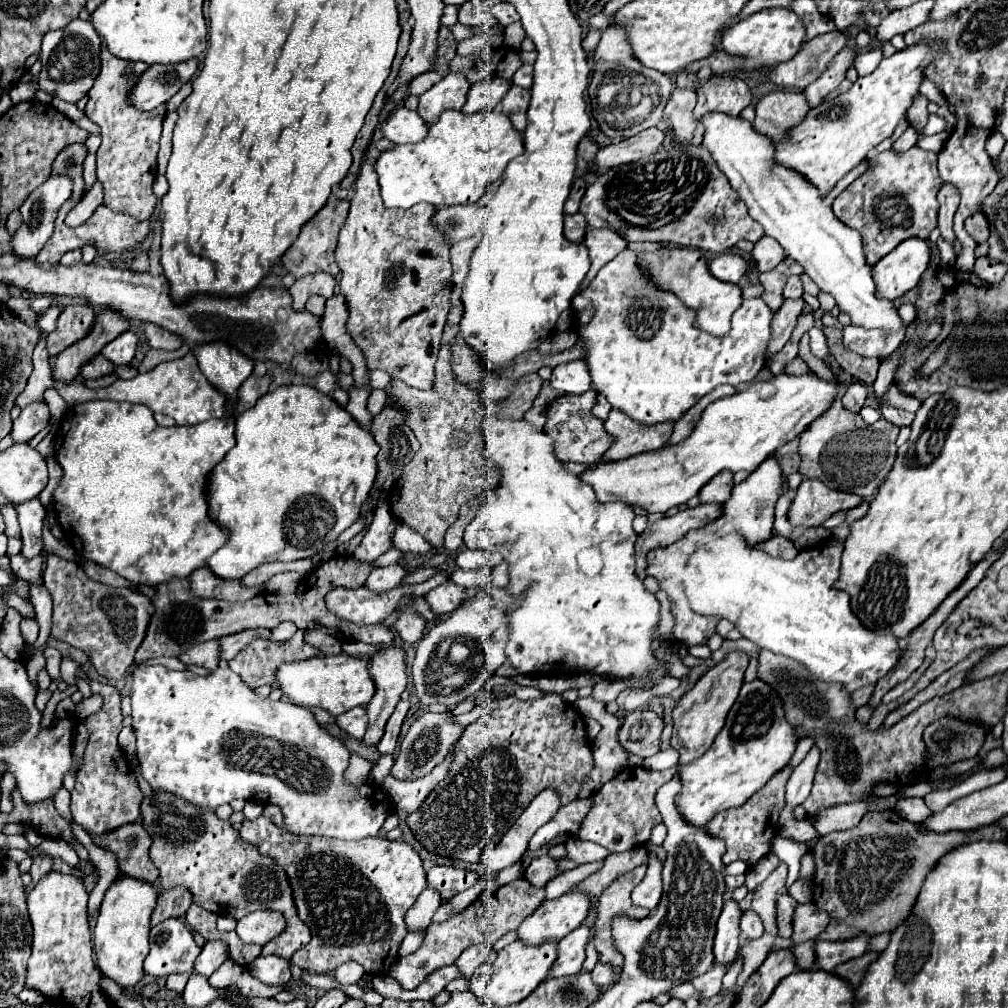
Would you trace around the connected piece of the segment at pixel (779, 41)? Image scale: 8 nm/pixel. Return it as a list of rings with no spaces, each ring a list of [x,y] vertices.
[[[768,8],[736,24],[730,24],[722,34],[720,46],[722,50],[726,50],[726,54],[744,58],[744,72],[754,72],[794,58],[802,46],[804,34],[806,32],[802,30],[802,20],[794,18],[794,14],[790,14],[788,8]]]

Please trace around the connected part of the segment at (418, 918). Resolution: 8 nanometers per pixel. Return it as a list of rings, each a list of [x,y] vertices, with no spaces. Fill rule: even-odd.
[[[424,888],[424,892],[416,900],[416,904],[406,912],[406,928],[414,930],[414,932],[426,930],[430,926],[434,912],[438,910],[440,902],[442,900],[438,898],[438,894],[434,894],[430,888]]]

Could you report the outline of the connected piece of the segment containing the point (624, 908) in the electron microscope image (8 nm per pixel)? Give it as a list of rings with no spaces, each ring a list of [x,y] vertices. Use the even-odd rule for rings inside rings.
[[[638,866],[630,872],[626,872],[624,876],[616,878],[594,902],[594,910],[596,910],[594,946],[598,952],[598,962],[606,962],[606,964],[614,966],[614,970],[616,970],[614,980],[612,980],[614,984],[618,982],[620,972],[622,972],[622,958],[610,942],[610,918],[614,918],[614,914],[626,914],[628,918],[640,920],[650,914],[648,910],[634,906],[630,900],[632,888],[644,878],[644,874],[646,874],[646,866]]]

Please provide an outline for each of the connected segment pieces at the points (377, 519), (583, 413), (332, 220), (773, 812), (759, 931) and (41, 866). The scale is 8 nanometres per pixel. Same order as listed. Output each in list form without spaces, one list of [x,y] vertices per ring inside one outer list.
[[[376,500],[374,520],[372,520],[368,532],[364,534],[362,544],[356,548],[354,558],[358,558],[362,562],[372,562],[378,556],[382,556],[392,546],[394,528],[396,528],[396,520],[390,514],[388,502],[386,500]]]
[[[590,390],[580,396],[562,396],[556,398],[548,406],[548,422],[544,426],[546,434],[554,438],[554,452],[562,462],[584,462],[584,464],[598,464],[602,460],[602,454],[606,452],[606,446],[610,446],[610,438],[606,438],[606,432],[602,430],[602,420],[594,418],[590,414],[594,406],[596,392]]]
[[[338,198],[328,200],[326,206],[314,218],[310,218],[310,222],[306,222],[302,226],[300,236],[286,250],[286,254],[282,254],[280,262],[288,270],[288,274],[292,274],[294,278],[302,278],[306,274],[316,274],[316,270],[320,270],[320,272],[326,272],[326,274],[336,278],[340,270],[338,270],[338,264],[334,260],[334,250],[336,250],[338,232],[340,232],[346,216],[348,216],[348,202],[346,200],[338,200]]]
[[[792,768],[780,770],[776,776],[770,778],[770,782],[766,782],[766,786],[762,786],[754,796],[750,796],[742,806],[724,810],[722,814],[716,814],[706,824],[706,832],[714,838],[724,840],[726,844],[726,854],[722,858],[724,864],[730,864],[734,860],[744,860],[748,866],[754,866],[770,852],[768,844],[780,830],[778,818],[780,818],[780,810],[784,808],[784,786],[790,774]]]
[[[745,911],[740,919],[741,935],[748,939],[757,939],[764,933],[762,921],[754,911]]]
[[[46,856],[46,858],[38,858],[38,862],[32,862],[32,868],[30,868],[30,876],[32,876],[32,880],[30,880],[30,884],[24,888],[24,892],[30,894],[30,890],[38,884],[38,880],[44,878],[46,874],[50,874],[50,856]]]

